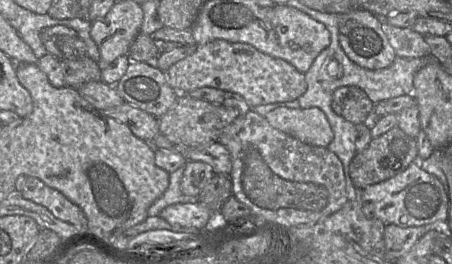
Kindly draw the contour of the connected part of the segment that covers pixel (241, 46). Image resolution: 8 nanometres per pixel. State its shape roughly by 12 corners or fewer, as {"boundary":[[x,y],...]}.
{"boundary":[[216,39],[166,71],[178,93],[212,87],[250,108],[298,99],[305,75]]}

